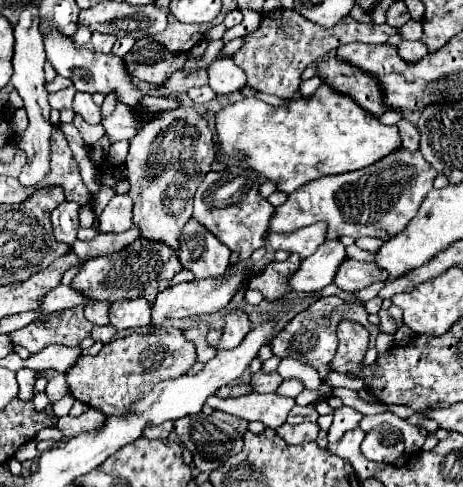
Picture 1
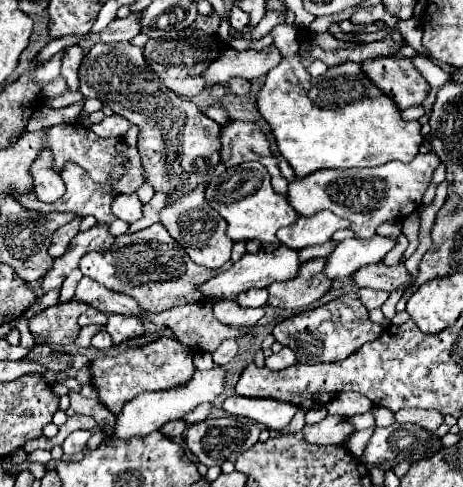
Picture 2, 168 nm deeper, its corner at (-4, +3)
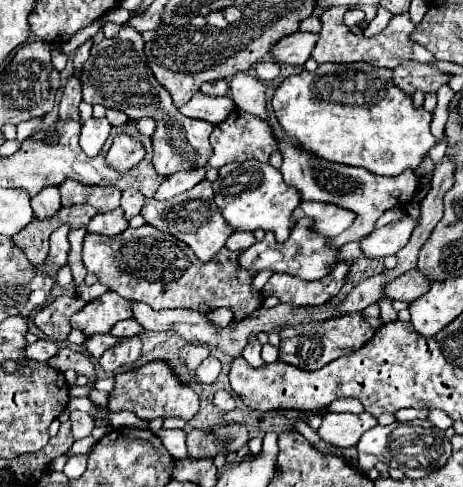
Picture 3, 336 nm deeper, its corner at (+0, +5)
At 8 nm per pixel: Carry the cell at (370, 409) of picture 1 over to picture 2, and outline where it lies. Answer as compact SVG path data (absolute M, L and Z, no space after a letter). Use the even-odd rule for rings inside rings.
M409 409L409 411L397 411L395 413L397 423L413 423L427 431L437 431L437 427L443 423L443 415L437 409Z

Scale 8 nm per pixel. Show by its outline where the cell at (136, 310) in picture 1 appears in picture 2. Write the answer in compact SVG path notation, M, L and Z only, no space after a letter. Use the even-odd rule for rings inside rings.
M111 315L107 321L107 331L113 337L113 345L121 345L133 337L143 335L143 323L139 317L131 315Z

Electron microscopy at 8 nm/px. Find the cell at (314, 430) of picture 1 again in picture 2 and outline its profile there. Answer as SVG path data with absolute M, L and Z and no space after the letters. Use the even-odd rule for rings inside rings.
M327 415L323 421L315 425L305 425L303 435L309 443L317 445L343 445L351 435L355 433L355 427L345 417L333 417Z

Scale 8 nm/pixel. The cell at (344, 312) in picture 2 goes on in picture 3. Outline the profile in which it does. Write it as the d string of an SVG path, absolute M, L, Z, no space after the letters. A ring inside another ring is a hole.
M359 311L331 317L325 321L311 321L311 323L307 321L307 323L299 323L293 327L283 327L279 331L279 337L281 337L279 359L295 365L299 369L309 369L309 371L319 369L341 355L353 353L355 349L365 345L373 337L373 333L375 333L375 329L369 327L363 313L359 313Z

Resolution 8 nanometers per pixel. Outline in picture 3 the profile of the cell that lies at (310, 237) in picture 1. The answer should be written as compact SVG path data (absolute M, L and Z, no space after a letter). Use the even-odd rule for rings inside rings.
M303 201L293 211L293 221L299 221L303 217L309 217L313 221L311 231L325 237L335 237L349 229L355 221L355 213L329 205L329 203L315 203L315 201Z

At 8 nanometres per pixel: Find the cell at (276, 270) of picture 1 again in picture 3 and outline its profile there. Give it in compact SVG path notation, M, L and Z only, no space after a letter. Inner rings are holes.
M335 263L331 273L317 281L305 281L295 279L291 275L271 275L271 279L263 287L263 295L271 297L275 295L281 303L289 303L293 307L315 307L323 305L325 301L333 299L345 281L345 275L349 271L347 263Z

